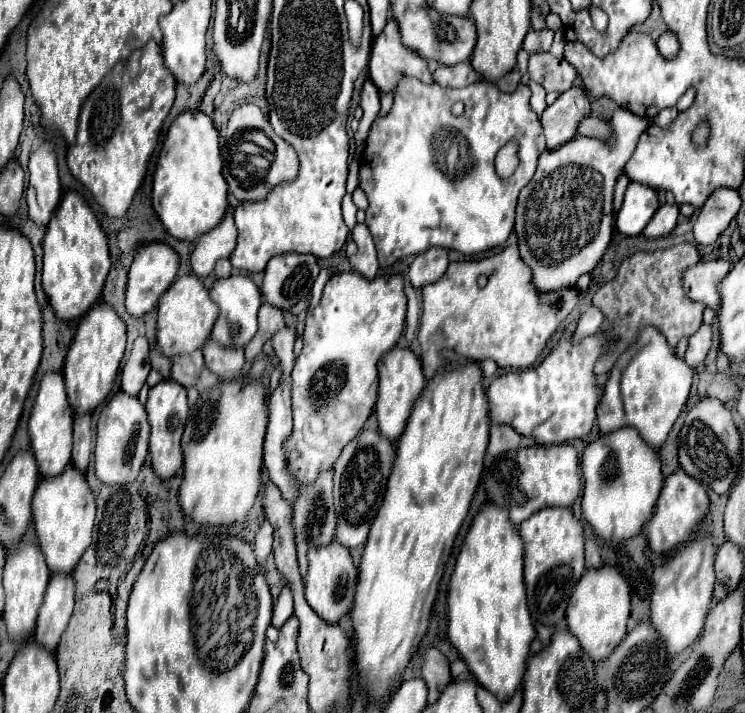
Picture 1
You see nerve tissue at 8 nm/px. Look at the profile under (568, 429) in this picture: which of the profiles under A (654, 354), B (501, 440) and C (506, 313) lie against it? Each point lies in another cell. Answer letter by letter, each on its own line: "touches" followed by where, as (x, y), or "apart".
A: touches (595, 408)
B: touches (509, 426)
C: touches (516, 370)

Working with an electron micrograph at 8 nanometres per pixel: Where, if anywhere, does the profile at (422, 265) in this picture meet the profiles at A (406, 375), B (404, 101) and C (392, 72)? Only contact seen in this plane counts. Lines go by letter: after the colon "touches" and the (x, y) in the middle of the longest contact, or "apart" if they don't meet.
A: apart
B: touches (431, 247)
C: apart

